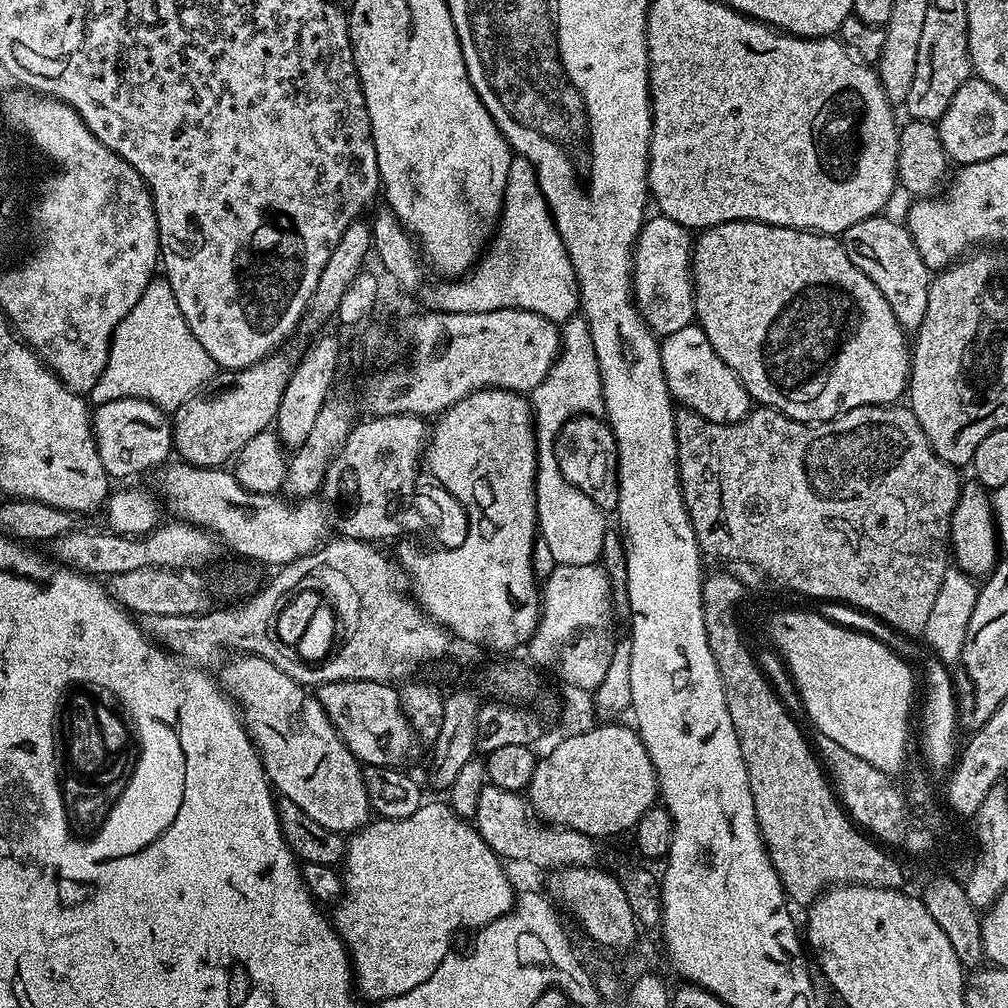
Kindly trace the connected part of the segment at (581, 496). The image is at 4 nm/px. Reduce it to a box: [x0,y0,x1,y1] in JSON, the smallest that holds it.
[530,318,606,566]

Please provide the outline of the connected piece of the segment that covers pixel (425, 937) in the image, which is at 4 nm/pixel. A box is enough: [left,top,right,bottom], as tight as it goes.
[330,802,514,1002]

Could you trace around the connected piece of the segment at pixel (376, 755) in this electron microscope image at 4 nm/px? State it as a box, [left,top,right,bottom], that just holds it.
[314,680,414,768]

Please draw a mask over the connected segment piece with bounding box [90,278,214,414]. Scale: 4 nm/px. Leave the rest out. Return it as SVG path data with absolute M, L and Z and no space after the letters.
M153 278L142 298L134 302L134 310L118 322L108 351L106 370L102 370L90 396L96 404L114 402L118 398L138 398L157 404L172 414L205 387L213 376L210 354L202 350L202 342L194 338L186 318L182 318L172 287L167 279Z

